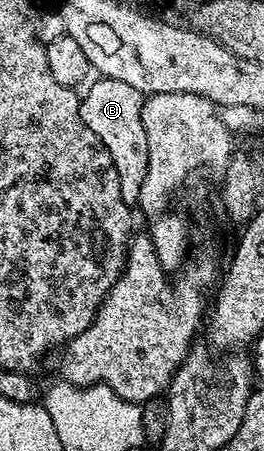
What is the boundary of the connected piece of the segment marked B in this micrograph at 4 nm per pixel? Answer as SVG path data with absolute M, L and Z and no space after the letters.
M99 77L97 81L91 81L85 87L86 95L81 95L78 111L84 124L88 124L100 144L104 144L108 156L112 156L112 164L116 164L120 196L124 196L126 202L134 204L140 196L140 184L144 184L144 172L148 168L148 136L142 119L144 98L136 88L121 80Z

